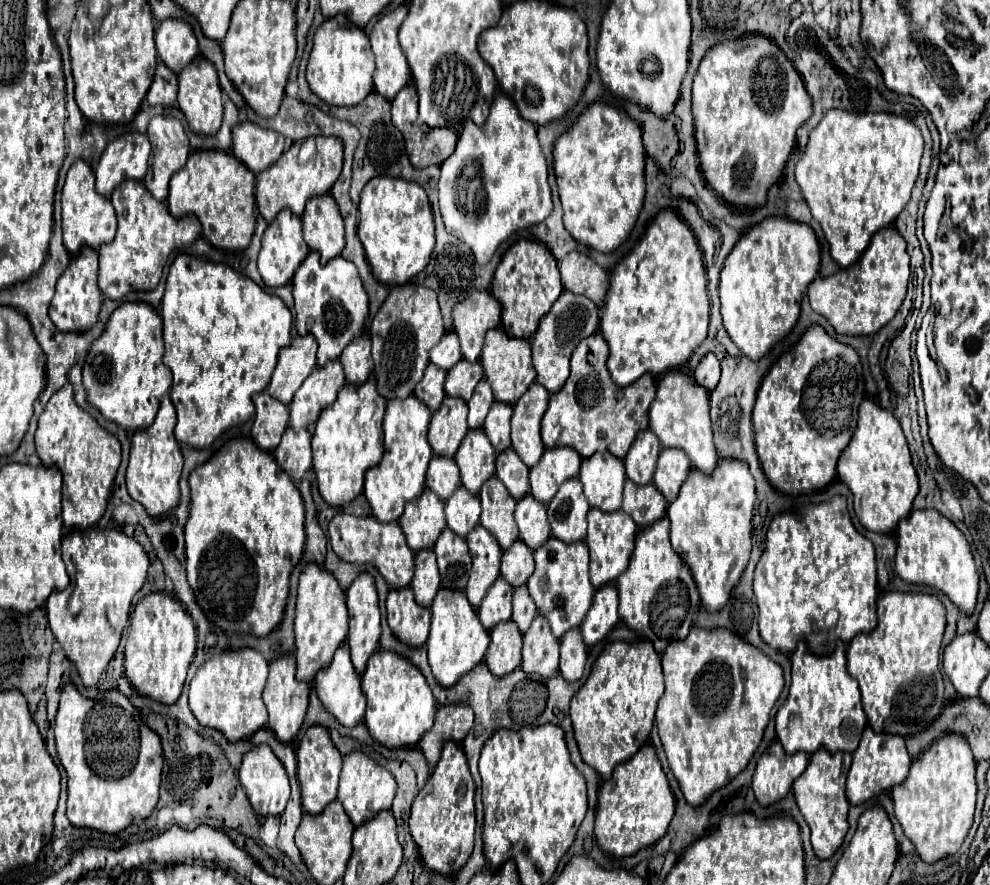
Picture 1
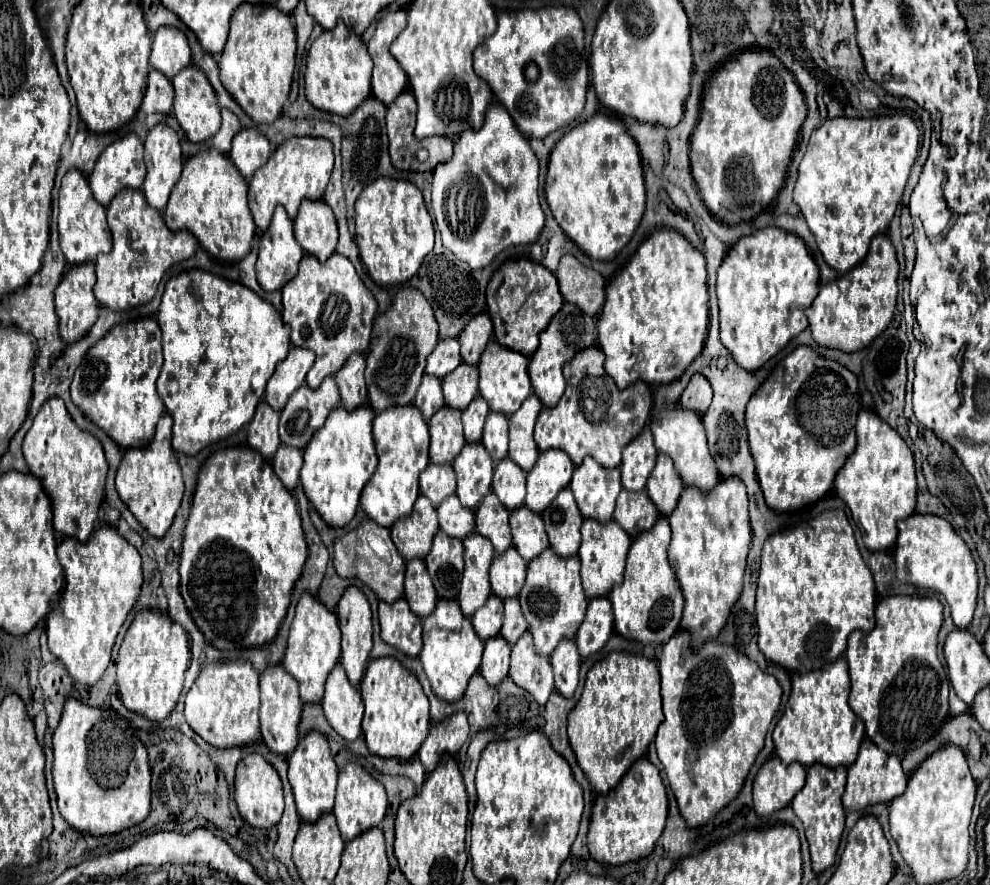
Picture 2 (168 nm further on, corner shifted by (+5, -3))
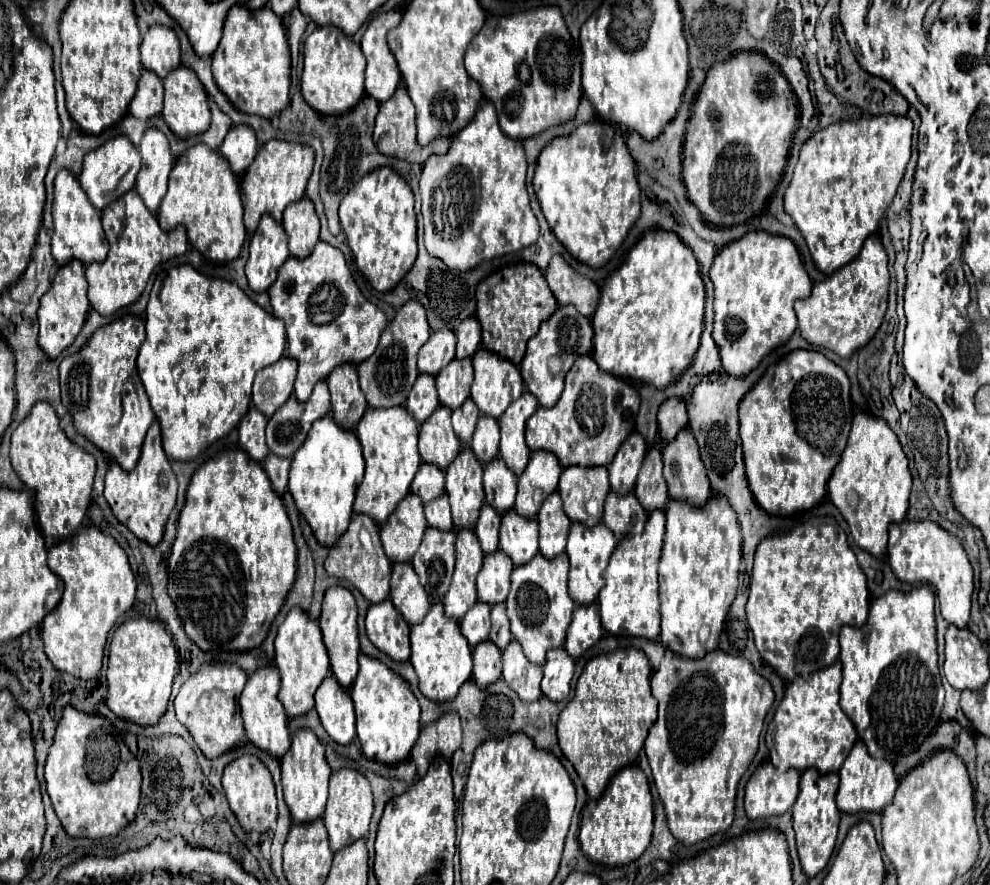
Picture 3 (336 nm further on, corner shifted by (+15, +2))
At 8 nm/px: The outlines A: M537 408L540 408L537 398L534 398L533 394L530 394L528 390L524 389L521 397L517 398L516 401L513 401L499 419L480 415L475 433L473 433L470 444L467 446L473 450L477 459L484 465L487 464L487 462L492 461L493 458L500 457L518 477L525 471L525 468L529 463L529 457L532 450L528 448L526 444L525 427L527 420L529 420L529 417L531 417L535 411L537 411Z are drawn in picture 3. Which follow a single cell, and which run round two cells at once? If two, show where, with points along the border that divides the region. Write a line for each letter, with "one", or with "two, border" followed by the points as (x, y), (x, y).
A: two, border (498, 419), (499, 438), (498, 456)

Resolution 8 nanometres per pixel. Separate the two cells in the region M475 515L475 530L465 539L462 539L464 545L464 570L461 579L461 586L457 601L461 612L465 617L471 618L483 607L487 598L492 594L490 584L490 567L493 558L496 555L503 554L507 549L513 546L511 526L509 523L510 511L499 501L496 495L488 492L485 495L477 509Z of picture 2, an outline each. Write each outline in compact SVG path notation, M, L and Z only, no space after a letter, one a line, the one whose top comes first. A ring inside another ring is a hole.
M488 492L474 511L474 515L475 530L492 543L496 555L503 554L513 546L510 511L496 495Z
M473 530L462 539L464 570L457 601L465 617L471 618L492 594L490 567L496 557L492 543Z

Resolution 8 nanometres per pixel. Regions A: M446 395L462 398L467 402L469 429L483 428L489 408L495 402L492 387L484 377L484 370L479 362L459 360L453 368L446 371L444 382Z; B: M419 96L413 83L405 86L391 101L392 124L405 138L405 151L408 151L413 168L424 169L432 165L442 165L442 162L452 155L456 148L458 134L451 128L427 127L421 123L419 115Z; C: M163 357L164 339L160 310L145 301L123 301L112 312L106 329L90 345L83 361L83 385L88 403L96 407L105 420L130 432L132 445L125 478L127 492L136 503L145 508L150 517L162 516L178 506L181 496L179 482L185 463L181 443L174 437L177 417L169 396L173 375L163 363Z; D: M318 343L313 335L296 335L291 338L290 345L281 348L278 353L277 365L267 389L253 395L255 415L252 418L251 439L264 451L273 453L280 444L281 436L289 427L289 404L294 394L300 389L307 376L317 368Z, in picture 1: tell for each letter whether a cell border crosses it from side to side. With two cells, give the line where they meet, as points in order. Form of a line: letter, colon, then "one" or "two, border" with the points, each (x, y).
A: two, border (483, 376), (475, 385), (468, 402)
B: one
C: two, border (168, 393), (159, 400), (158, 409), (151, 423), (142, 429), (130, 432)
D: two, border (265, 390), (277, 399), (288, 406)

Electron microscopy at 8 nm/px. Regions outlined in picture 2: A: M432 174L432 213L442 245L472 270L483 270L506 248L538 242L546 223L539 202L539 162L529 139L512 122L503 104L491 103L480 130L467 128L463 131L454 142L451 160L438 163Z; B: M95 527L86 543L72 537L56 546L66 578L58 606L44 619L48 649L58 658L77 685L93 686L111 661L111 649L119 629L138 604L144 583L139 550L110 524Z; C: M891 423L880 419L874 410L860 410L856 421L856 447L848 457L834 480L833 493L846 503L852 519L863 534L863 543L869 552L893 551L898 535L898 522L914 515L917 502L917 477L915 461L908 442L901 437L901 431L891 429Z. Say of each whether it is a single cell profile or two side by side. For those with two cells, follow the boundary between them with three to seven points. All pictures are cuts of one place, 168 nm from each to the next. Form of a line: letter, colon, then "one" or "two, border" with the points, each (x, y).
A: one
B: one
C: one

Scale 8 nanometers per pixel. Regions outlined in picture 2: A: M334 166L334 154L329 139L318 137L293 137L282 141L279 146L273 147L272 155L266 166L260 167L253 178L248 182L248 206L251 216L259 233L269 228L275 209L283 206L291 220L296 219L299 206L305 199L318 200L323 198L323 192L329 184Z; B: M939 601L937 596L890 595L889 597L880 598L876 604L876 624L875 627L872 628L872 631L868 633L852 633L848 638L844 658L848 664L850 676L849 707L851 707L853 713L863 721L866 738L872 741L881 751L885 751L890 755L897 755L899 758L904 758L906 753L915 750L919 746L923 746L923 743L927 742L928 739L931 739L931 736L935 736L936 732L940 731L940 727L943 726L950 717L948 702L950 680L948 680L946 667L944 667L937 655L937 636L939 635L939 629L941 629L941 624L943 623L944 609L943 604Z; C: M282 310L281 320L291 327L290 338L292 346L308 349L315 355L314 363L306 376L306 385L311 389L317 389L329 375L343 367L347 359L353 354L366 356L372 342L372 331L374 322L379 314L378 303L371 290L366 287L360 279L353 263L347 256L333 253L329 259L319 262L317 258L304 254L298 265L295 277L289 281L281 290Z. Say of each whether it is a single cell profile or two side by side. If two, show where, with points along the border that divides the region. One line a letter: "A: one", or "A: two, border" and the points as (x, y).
A: one
B: one
C: one

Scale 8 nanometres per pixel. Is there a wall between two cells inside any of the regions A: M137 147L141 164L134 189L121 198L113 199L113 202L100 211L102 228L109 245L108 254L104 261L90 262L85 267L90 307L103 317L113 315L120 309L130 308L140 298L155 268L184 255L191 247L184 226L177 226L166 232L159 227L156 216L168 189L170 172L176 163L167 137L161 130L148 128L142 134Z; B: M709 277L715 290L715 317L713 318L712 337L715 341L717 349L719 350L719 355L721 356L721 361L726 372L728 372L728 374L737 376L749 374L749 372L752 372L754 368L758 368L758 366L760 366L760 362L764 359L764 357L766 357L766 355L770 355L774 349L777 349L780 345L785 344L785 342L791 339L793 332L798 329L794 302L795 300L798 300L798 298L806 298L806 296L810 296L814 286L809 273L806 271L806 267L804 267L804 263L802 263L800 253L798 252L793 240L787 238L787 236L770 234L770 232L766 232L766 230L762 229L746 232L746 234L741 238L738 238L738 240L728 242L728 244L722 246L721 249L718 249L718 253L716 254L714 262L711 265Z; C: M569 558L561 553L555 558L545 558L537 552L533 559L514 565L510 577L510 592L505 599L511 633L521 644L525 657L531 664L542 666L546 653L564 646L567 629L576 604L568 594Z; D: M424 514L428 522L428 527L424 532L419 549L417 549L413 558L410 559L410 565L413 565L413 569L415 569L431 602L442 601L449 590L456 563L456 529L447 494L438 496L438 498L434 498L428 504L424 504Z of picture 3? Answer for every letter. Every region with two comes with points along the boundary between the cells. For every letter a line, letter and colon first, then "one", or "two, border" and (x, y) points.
A: two, border (133, 189), (144, 204), (155, 213)
B: one
C: one
D: two, border (428, 527), (444, 530), (452, 529), (455, 531)

